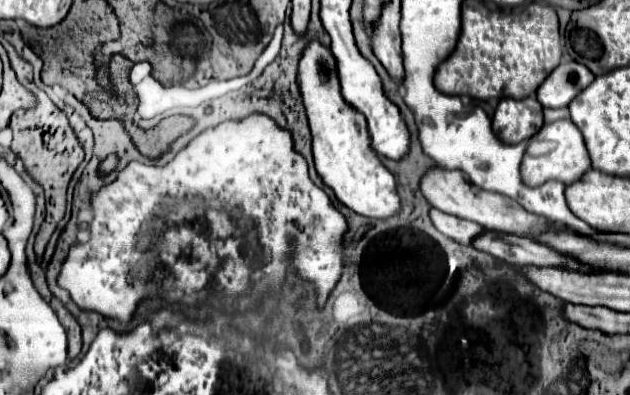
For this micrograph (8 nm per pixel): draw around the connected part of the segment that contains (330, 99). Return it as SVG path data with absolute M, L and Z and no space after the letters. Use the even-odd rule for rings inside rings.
M309 38L305 42L299 58L297 82L313 134L313 158L319 178L357 214L367 218L389 218L397 214L401 200L395 192L395 178L371 148L365 116L345 102L339 86L337 62L327 44L317 38Z

